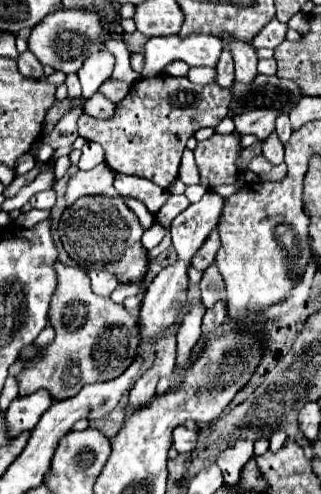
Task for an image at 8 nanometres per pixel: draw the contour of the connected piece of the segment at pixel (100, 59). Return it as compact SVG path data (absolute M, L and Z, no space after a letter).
M101 50L101 52L89 56L89 60L85 60L81 70L77 72L77 76L81 80L83 96L93 96L93 92L99 90L99 86L111 76L113 64L115 64L115 58L107 50Z

